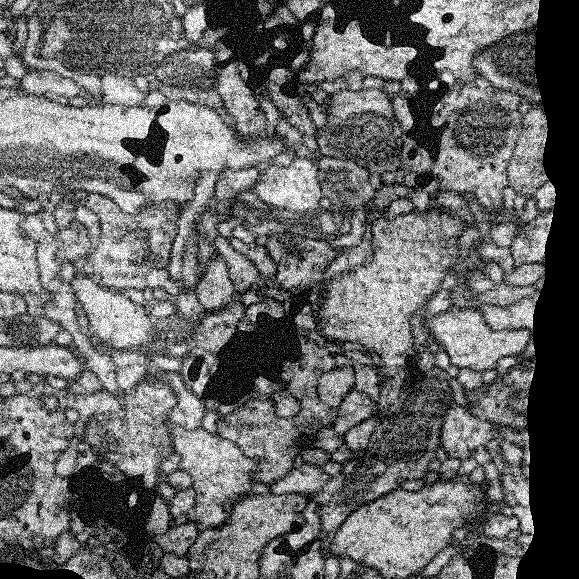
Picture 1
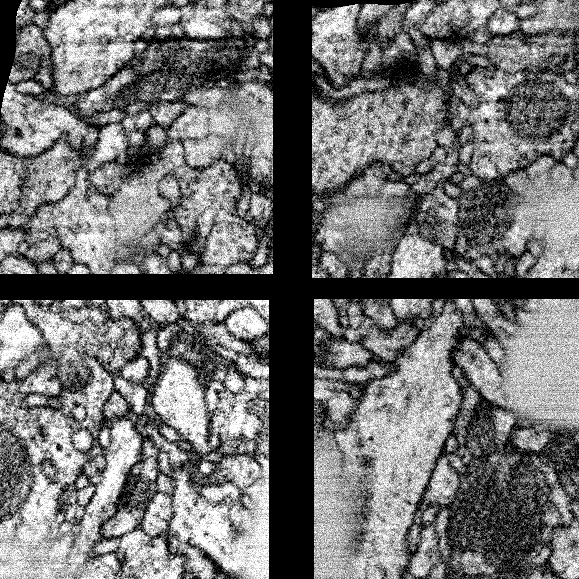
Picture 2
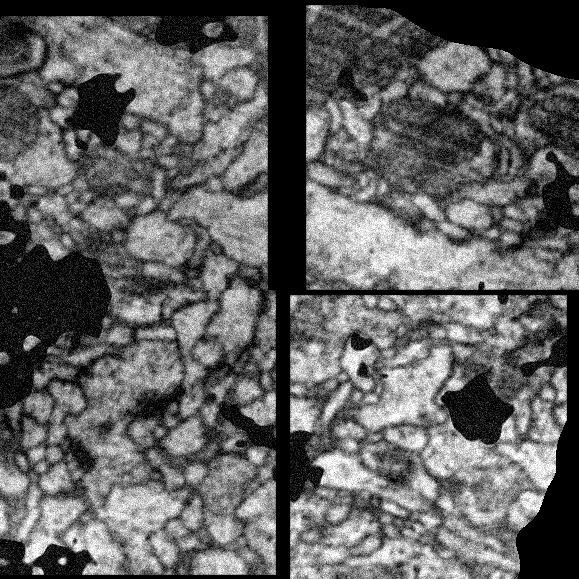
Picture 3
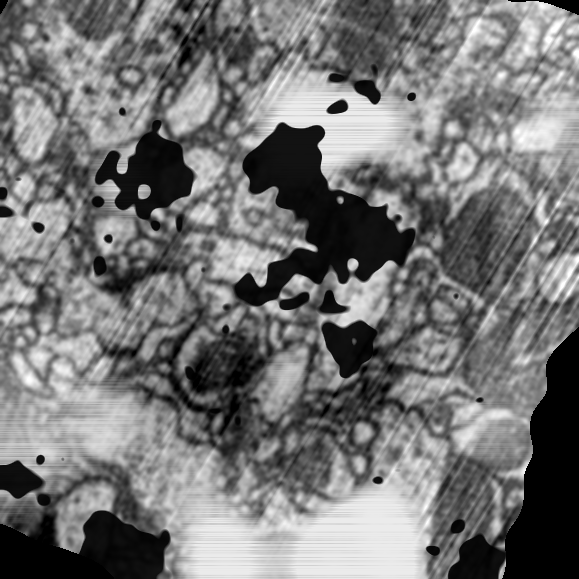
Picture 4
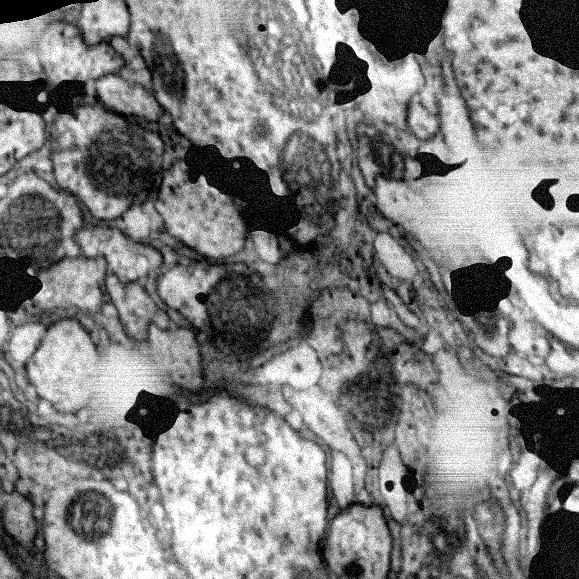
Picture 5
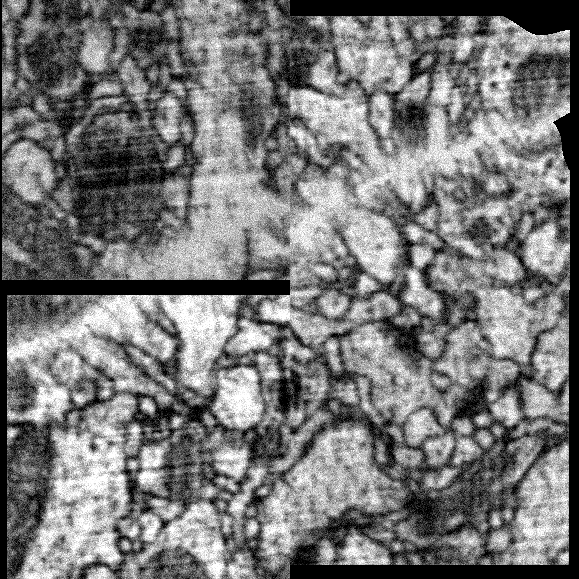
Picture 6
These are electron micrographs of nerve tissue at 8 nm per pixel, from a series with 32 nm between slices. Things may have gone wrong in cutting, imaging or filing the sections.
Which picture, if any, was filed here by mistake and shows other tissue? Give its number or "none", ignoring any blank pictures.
5

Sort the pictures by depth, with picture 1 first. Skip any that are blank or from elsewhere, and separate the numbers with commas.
1, 2, 6, 3, 4

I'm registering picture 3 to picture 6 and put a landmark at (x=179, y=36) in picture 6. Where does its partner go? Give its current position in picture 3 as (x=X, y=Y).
(x=544, y=248)

